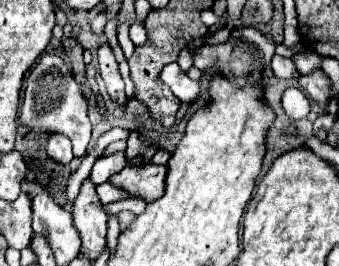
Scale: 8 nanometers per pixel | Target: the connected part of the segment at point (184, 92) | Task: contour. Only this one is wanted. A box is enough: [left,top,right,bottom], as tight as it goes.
[161,62,201,102]

